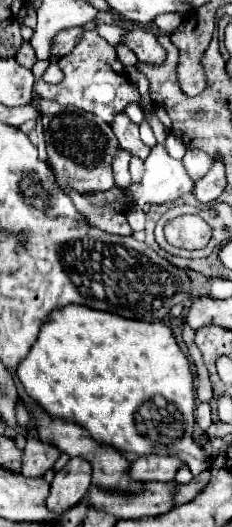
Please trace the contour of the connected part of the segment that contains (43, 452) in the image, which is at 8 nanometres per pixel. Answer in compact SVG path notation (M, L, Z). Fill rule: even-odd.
M28 428L26 434L26 448L22 450L22 474L26 476L42 476L48 468L54 466L58 460L60 450L54 444L40 442L38 430Z

